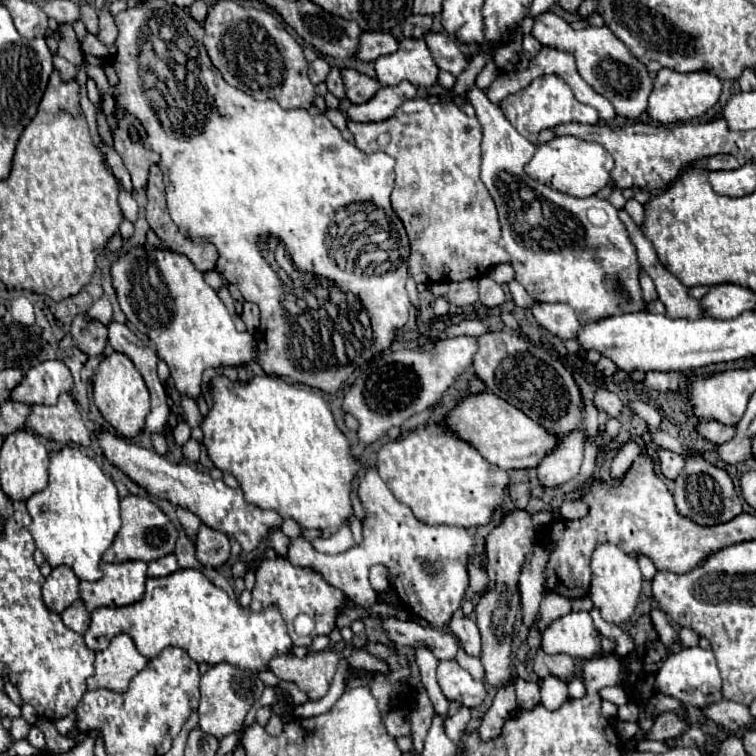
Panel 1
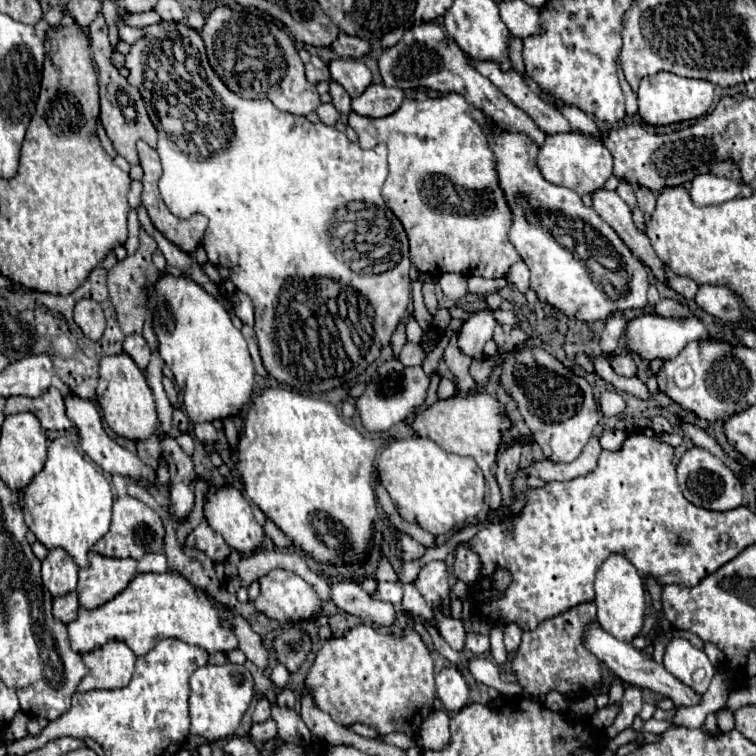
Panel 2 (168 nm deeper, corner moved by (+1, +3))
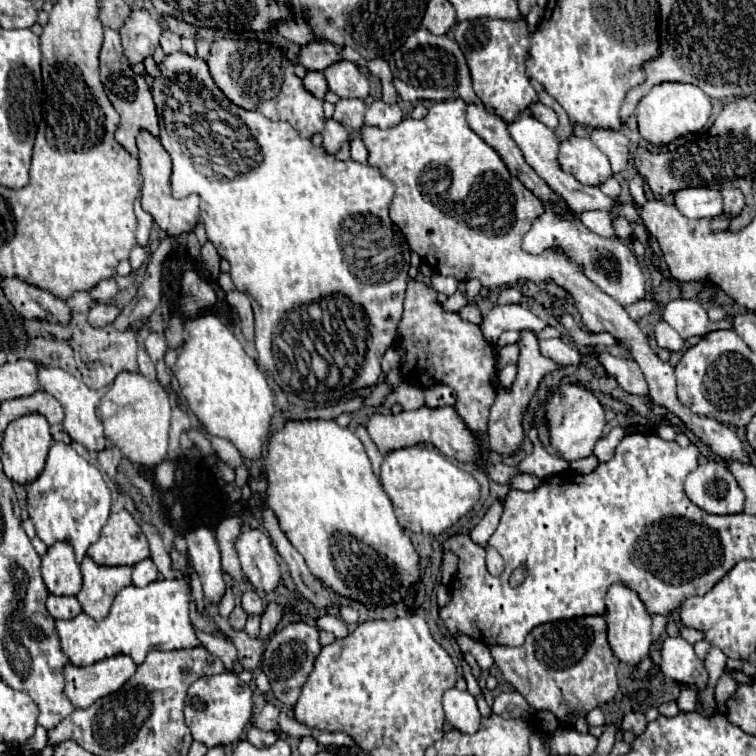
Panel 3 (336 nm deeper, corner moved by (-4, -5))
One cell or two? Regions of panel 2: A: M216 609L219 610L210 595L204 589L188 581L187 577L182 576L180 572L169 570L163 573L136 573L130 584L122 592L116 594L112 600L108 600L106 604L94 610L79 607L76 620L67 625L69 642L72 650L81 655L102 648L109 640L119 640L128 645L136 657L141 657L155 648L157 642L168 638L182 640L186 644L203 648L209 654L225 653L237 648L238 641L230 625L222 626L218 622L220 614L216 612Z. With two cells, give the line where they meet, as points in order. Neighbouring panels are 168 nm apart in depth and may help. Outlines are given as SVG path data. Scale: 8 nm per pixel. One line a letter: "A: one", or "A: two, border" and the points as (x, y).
A: one

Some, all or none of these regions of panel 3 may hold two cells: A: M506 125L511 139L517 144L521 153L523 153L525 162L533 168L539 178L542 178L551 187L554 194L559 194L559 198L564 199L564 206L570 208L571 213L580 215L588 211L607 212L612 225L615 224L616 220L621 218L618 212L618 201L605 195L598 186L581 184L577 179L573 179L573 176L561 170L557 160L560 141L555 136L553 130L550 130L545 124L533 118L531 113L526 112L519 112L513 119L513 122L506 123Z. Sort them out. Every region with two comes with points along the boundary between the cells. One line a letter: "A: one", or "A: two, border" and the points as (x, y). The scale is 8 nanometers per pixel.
A: one

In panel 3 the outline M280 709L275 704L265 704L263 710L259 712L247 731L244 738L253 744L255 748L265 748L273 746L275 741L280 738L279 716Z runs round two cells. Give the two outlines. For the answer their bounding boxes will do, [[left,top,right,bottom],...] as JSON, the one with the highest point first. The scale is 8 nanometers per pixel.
[[252,704,280,732],[244,724,280,748]]

